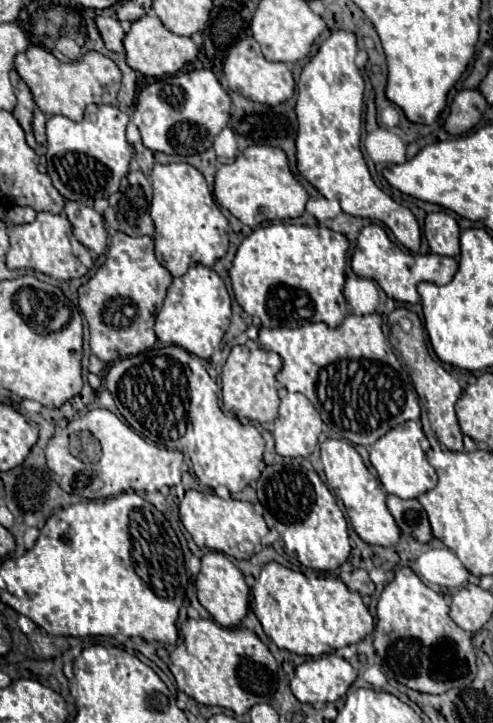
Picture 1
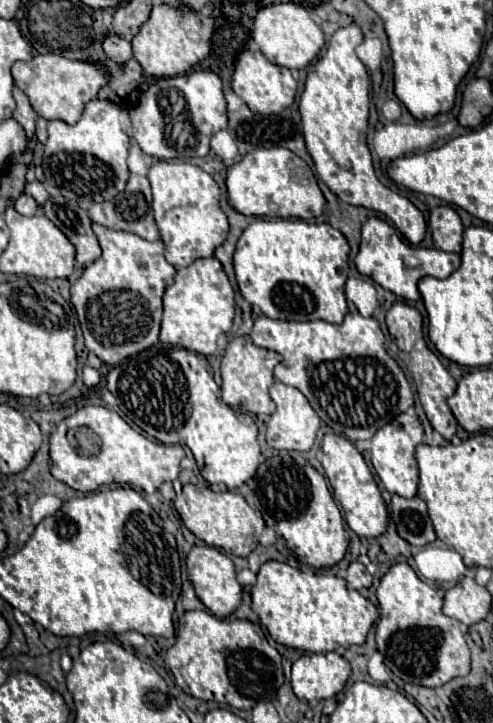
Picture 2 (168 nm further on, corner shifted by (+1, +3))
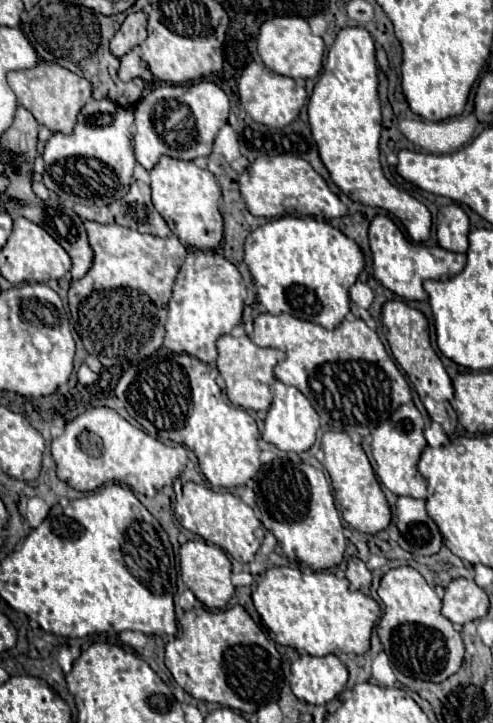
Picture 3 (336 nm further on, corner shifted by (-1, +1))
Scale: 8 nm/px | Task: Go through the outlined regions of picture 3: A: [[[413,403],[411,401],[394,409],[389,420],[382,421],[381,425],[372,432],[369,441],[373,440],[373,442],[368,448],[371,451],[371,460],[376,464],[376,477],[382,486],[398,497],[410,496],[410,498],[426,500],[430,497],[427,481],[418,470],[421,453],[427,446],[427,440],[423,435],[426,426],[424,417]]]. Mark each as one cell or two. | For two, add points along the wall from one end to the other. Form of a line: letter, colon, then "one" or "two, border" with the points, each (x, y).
A: one

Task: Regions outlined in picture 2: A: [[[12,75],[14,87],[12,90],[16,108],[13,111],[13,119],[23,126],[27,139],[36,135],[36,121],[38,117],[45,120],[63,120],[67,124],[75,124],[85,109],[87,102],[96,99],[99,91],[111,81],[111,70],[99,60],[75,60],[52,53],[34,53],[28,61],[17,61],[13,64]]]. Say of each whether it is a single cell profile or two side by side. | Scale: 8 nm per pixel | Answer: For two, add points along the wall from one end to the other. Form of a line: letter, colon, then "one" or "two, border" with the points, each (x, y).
A: two, border (14, 87), (17, 86), (25, 94), (32, 109), (38, 116)

